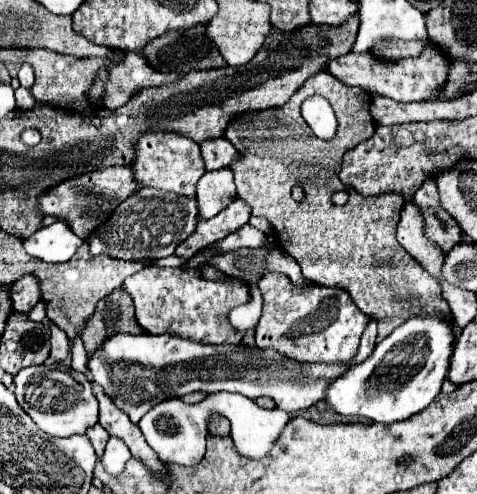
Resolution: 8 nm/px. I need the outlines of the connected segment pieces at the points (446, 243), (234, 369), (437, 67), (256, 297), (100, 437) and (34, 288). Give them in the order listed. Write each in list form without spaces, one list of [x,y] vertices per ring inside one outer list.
[[[427,179],[423,187],[413,197],[415,205],[421,209],[425,221],[425,237],[433,241],[441,253],[449,253],[455,245],[461,245],[461,227],[457,221],[441,209],[441,201],[437,197],[437,185],[433,179]]]
[[[371,319],[363,337],[361,345],[357,349],[357,357],[353,361],[345,361],[341,365],[321,365],[321,363],[301,363],[293,361],[273,349],[257,349],[247,347],[243,343],[239,345],[205,345],[197,341],[189,341],[185,337],[177,335],[129,335],[129,333],[117,333],[109,337],[87,361],[87,369],[91,375],[91,381],[101,385],[103,391],[115,401],[119,409],[123,409],[133,423],[139,423],[139,419],[157,403],[171,399],[171,397],[183,397],[193,391],[203,393],[241,393],[249,399],[257,397],[271,397],[275,405],[287,413],[309,409],[315,403],[325,399],[325,385],[333,377],[339,377],[339,373],[345,373],[349,365],[357,365],[361,361],[369,359],[369,353],[375,349],[375,335],[377,335],[377,323]]]
[[[429,45],[419,57],[403,59],[401,63],[377,61],[377,57],[371,57],[369,53],[349,51],[347,55],[329,61],[325,65],[325,71],[337,77],[343,85],[357,85],[371,95],[391,97],[393,101],[427,101],[441,95],[443,83],[447,79],[447,59],[433,45]]]
[[[251,285],[251,301],[241,305],[241,307],[235,307],[231,309],[229,313],[229,321],[235,329],[239,331],[245,331],[245,333],[253,333],[259,317],[261,317],[261,293],[257,289],[257,285]]]
[[[97,423],[95,427],[87,429],[87,437],[91,439],[91,443],[93,443],[93,447],[95,447],[97,457],[101,457],[101,455],[103,455],[103,451],[105,451],[105,443],[107,443],[107,439],[109,439],[109,433],[107,433],[107,431]]]
[[[31,275],[21,277],[19,281],[15,281],[15,285],[11,285],[13,311],[29,313],[33,309],[33,305],[39,303],[39,299],[41,299],[41,291],[39,291],[37,281]]]

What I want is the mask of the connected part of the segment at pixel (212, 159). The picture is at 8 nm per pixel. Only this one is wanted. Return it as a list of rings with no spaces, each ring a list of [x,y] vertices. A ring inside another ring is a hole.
[[[225,137],[203,141],[201,143],[201,153],[203,153],[203,161],[205,161],[207,171],[223,169],[237,157],[235,147]]]

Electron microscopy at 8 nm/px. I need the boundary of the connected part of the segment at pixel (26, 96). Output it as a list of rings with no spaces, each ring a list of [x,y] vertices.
[[[21,86],[15,91],[15,99],[17,99],[17,107],[23,109],[23,111],[33,109],[33,105],[37,103],[35,97],[31,95],[31,91],[27,91],[27,89],[23,89]]]

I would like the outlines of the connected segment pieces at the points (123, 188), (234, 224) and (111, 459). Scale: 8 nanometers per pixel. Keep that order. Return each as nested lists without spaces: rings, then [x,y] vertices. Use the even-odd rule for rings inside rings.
[[[111,167],[111,169],[87,173],[87,175],[81,175],[81,177],[59,183],[57,187],[49,189],[47,193],[43,193],[39,197],[39,209],[45,215],[67,219],[73,233],[85,239],[91,231],[95,231],[97,225],[105,223],[109,219],[111,211],[119,203],[123,203],[135,189],[139,189],[139,187],[137,187],[137,181],[133,181],[133,169]]]
[[[235,199],[225,211],[221,211],[213,219],[199,219],[197,231],[177,247],[175,255],[179,257],[193,257],[207,245],[213,245],[225,239],[229,233],[241,229],[251,217],[251,207],[241,199]]]
[[[111,437],[109,445],[107,445],[107,453],[103,457],[105,469],[113,475],[119,475],[123,471],[125,461],[129,461],[129,459],[131,459],[131,451],[127,449],[127,445],[121,443],[119,437]]]

